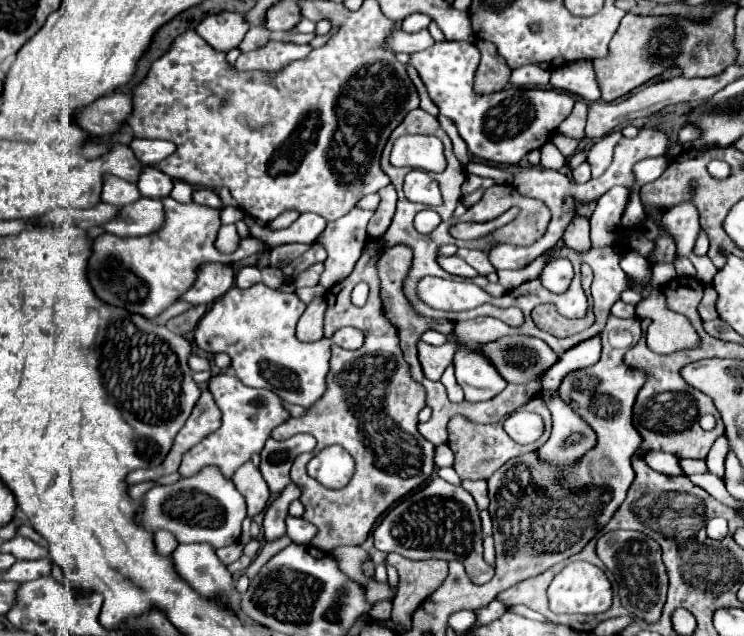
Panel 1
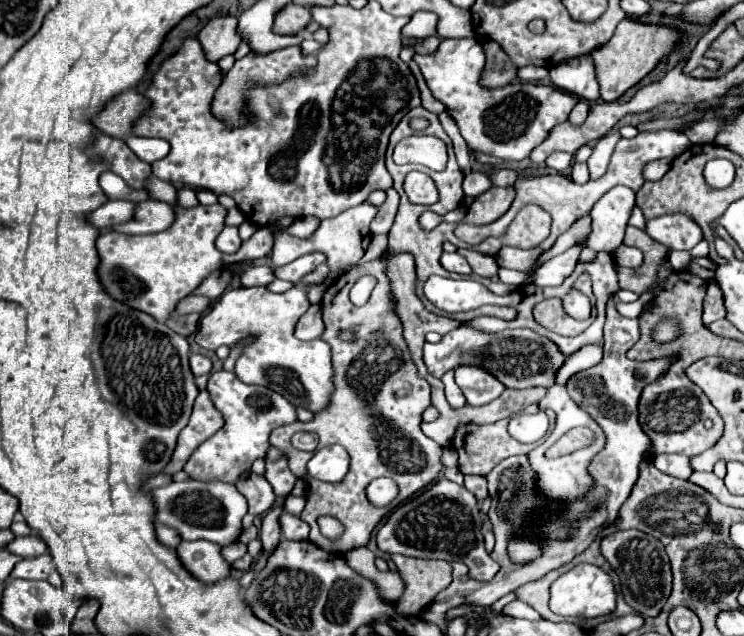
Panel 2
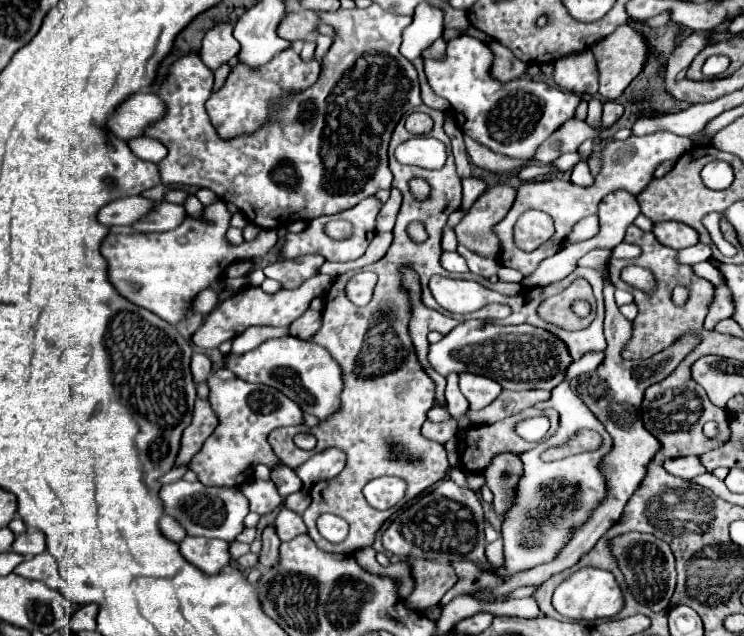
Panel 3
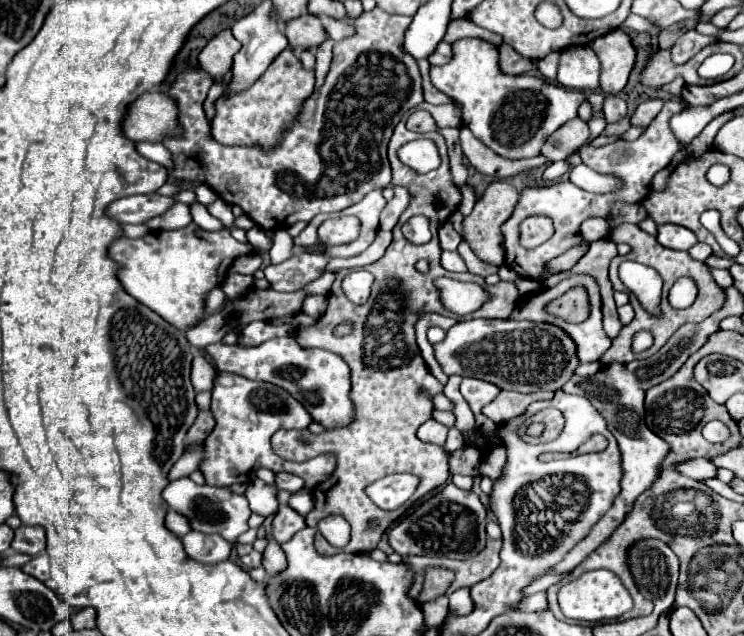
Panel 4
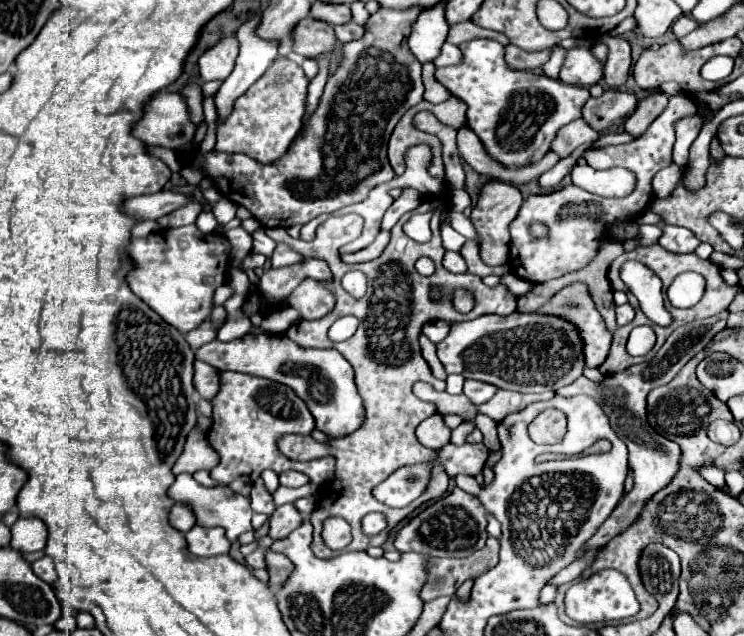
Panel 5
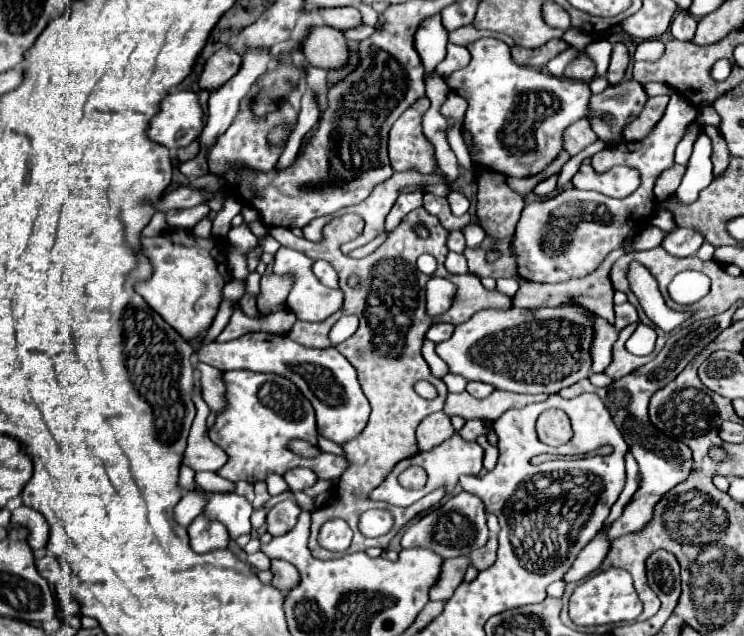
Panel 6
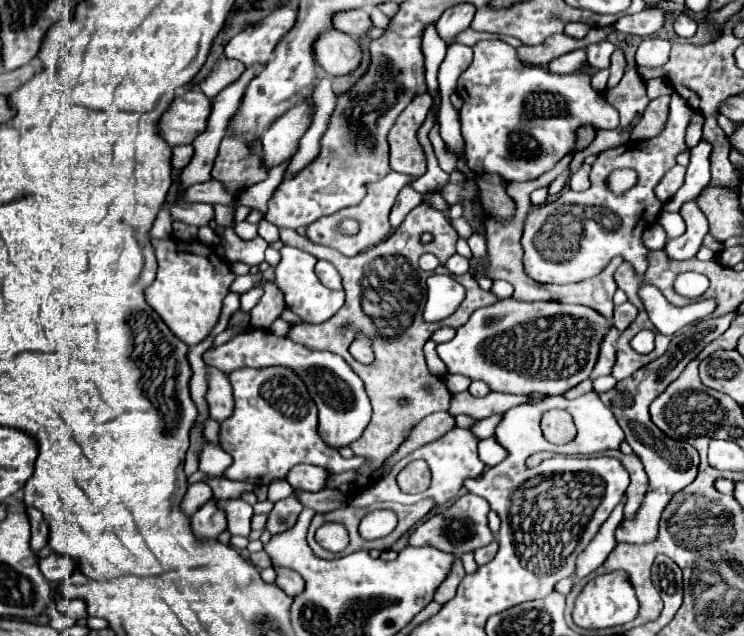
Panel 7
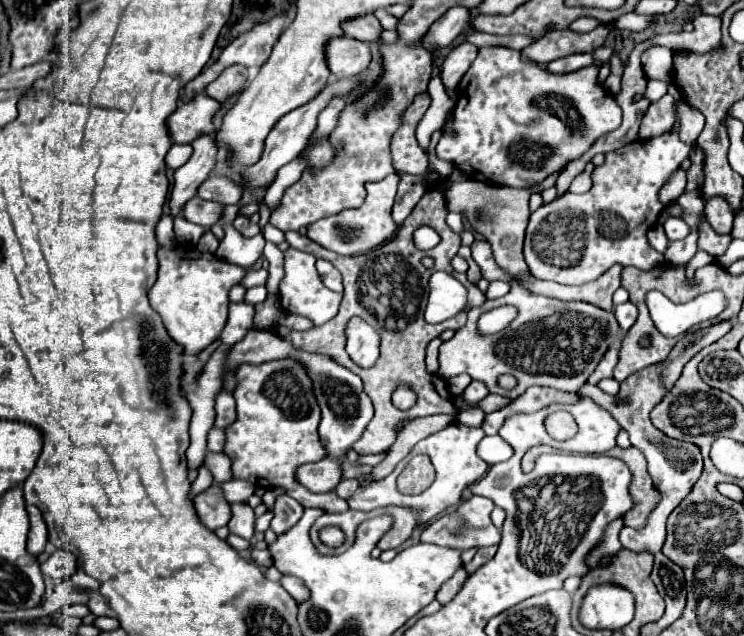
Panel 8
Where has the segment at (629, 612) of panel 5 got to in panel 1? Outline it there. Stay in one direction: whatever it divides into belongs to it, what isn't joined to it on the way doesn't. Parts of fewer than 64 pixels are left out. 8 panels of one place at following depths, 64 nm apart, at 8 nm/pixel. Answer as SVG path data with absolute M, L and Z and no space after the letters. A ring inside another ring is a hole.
M572 562L552 580L548 588L548 600L552 612L600 614L612 606L612 584L598 566L588 562Z

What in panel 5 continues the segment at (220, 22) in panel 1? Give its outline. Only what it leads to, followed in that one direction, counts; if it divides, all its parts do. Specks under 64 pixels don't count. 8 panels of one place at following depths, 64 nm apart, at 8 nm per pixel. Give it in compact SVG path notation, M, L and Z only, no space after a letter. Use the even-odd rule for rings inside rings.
M224 38L214 48L206 50L200 58L200 78L202 82L210 80L226 80L234 66L238 56L238 40L236 38Z

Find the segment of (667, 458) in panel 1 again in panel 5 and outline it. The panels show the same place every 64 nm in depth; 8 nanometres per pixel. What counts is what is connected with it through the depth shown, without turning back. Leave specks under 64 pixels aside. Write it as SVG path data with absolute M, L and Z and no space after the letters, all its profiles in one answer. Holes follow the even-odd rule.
M706 466L706 468L702 468L700 470L700 474L710 482L710 484L714 484L716 488L724 488L724 474L718 470L718 468L714 468L714 466Z

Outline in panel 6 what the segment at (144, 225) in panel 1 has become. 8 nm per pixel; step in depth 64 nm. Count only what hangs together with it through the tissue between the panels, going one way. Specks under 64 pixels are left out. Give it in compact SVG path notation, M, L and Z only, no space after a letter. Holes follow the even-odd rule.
M200 204L200 206L194 206L194 208L186 208L186 210L170 210L166 216L168 216L168 226L170 228L176 228L176 226L194 228L208 214L210 214L210 206Z

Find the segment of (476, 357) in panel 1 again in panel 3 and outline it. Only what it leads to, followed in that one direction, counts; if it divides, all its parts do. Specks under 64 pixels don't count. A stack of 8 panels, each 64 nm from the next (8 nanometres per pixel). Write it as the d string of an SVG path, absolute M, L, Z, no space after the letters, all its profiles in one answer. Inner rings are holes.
M460 374L460 390L470 402L472 410L480 410L488 406L500 392L500 384L476 374Z

